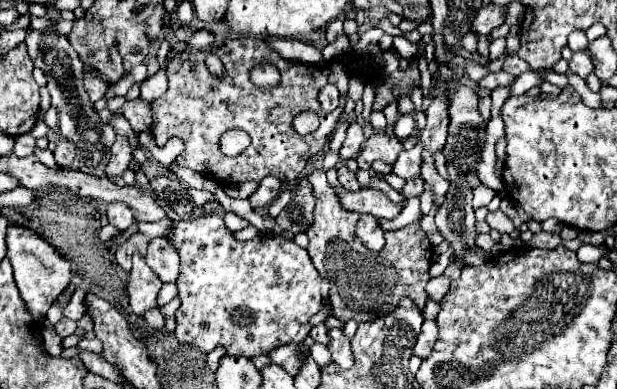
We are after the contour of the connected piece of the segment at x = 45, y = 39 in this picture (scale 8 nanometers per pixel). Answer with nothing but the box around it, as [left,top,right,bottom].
[25,30,115,178]

